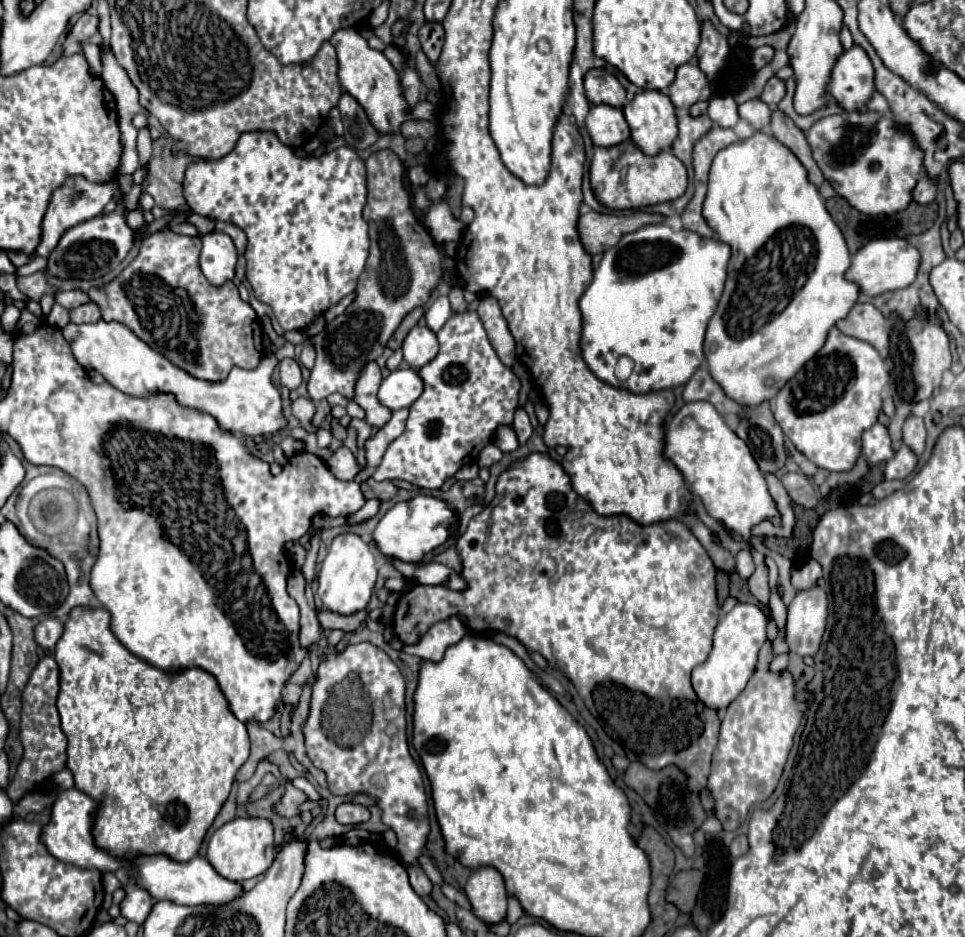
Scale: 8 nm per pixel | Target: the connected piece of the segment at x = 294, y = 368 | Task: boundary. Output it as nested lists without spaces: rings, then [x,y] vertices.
[[[284,358],[284,360],[280,362],[280,382],[282,382],[286,388],[290,388],[290,390],[294,390],[294,388],[300,386],[302,374],[300,374],[300,364],[298,364],[296,360]]]

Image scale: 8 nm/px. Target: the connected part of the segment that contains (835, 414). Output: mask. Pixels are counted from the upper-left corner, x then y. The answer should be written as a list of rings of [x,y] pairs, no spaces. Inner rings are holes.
[[[832,328],[822,350],[774,398],[774,418],[792,444],[818,468],[846,472],[860,456],[862,432],[878,420],[882,390],[889,383],[889,372],[874,346]]]

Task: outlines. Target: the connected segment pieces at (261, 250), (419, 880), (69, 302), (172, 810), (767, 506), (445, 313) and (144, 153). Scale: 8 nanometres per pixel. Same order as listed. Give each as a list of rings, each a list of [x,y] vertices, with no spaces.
[[[244,132],[234,150],[218,160],[192,162],[186,168],[184,198],[192,212],[210,220],[232,222],[248,238],[246,278],[254,296],[268,304],[284,330],[302,330],[316,314],[352,294],[368,258],[368,224],[362,218],[366,204],[366,164],[348,146],[319,157],[297,156],[274,132]]]
[[[404,864],[404,868],[406,868],[406,872],[408,872],[408,878],[410,878],[410,884],[412,884],[414,892],[420,894],[420,896],[430,894],[432,882],[430,882],[428,876],[424,874],[424,870],[422,870],[418,864]]]
[[[74,290],[74,292],[60,292],[54,296],[58,304],[62,304],[64,308],[68,310],[74,310],[78,308],[80,304],[88,304],[90,302],[90,296],[86,292],[80,292],[80,290]]]
[[[74,608],[72,610],[72,614],[68,616],[68,622],[64,626],[64,634],[56,644],[54,660],[58,662],[58,668],[60,668],[60,694],[58,694],[56,708],[60,714],[62,730],[68,738],[66,766],[74,776],[74,786],[78,790],[82,790],[84,794],[88,794],[90,798],[98,800],[96,818],[94,818],[94,826],[92,826],[94,844],[100,850],[110,852],[118,860],[134,860],[136,856],[146,856],[146,854],[148,856],[164,854],[176,862],[192,860],[202,846],[204,834],[208,832],[216,814],[220,812],[222,804],[226,802],[238,768],[246,762],[248,752],[250,752],[246,726],[240,720],[236,720],[234,714],[228,710],[228,702],[226,702],[222,690],[218,688],[216,678],[200,668],[190,668],[180,674],[166,674],[166,672],[154,668],[152,664],[140,660],[112,634],[112,630],[108,628],[108,610],[104,610],[104,608]]]
[[[710,402],[684,404],[670,420],[666,420],[664,430],[664,458],[682,472],[710,516],[722,520],[728,530],[738,532],[744,540],[750,540],[752,526],[764,518],[776,516],[774,524],[780,524],[766,480],[746,442],[726,426],[724,418]]]
[[[438,296],[432,306],[426,310],[426,324],[432,332],[438,332],[450,318],[452,318],[452,308],[448,296]]]
[[[142,128],[138,134],[138,156],[140,156],[140,166],[148,166],[152,156],[152,140],[148,128]]]

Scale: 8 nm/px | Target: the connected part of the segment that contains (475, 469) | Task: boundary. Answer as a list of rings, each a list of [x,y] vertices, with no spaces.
[[[470,463],[464,465],[458,472],[455,477],[460,481],[469,481],[477,478],[479,476],[479,467],[476,463]]]

